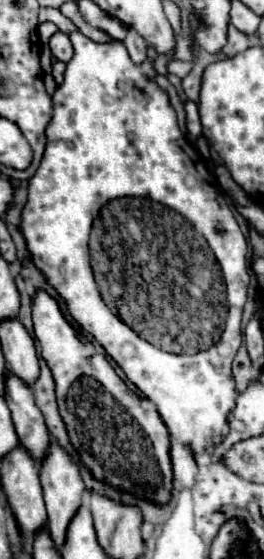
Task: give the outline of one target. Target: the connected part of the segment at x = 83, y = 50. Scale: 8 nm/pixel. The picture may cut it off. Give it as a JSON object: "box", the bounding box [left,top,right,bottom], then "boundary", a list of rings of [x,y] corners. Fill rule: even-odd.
{"box":[21,31,247,453],"boundary":[[[79,31],[67,33],[73,45],[73,59],[67,63],[63,73],[63,85],[57,87],[53,99],[53,119],[47,125],[47,147],[41,159],[41,165],[33,179],[29,181],[29,199],[23,209],[21,231],[27,241],[27,249],[33,257],[33,263],[47,277],[47,281],[57,289],[57,293],[67,301],[67,309],[73,319],[91,333],[103,349],[113,357],[113,361],[125,371],[125,375],[137,385],[137,389],[155,403],[163,423],[169,433],[187,445],[191,453],[201,453],[209,445],[213,445],[223,431],[227,429],[227,417],[235,407],[237,391],[231,375],[231,363],[241,345],[241,315],[243,305],[247,301],[247,243],[245,237],[225,201],[225,193],[219,189],[217,179],[207,171],[207,167],[195,155],[193,143],[181,133],[177,125],[175,109],[169,103],[169,95],[155,81],[155,65],[153,59],[143,59],[141,63],[133,63],[123,41],[95,43],[87,39]],[[121,197],[149,197],[159,199],[159,203],[167,203],[167,207],[175,209],[181,215],[187,215],[191,223],[195,223],[197,231],[203,231],[207,243],[211,243],[211,251],[219,259],[223,267],[223,279],[227,287],[229,315],[227,325],[221,339],[207,351],[199,351],[195,355],[175,355],[165,353],[139,335],[131,331],[119,317],[115,317],[109,307],[103,303],[99,289],[93,279],[87,239],[91,231],[91,219],[99,213],[99,207],[107,203],[107,199]]]}

